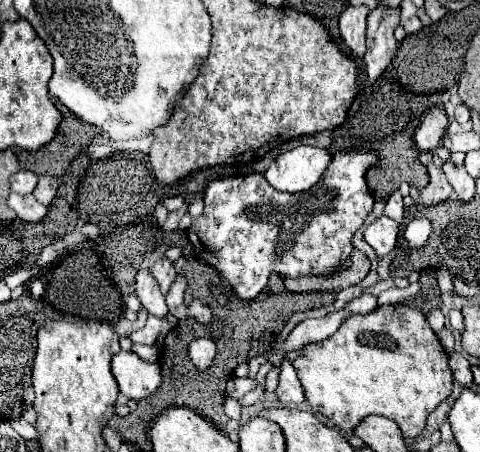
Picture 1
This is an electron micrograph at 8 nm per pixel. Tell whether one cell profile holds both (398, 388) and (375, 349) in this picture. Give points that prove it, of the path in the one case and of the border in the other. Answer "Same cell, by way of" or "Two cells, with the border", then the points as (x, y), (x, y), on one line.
Same cell, by way of (395, 365)

